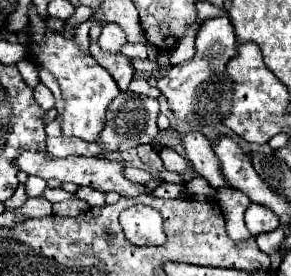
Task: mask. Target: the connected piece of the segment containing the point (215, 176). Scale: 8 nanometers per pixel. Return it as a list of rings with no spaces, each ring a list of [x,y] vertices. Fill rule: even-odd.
[[[188,133],[182,137],[188,161],[194,165],[194,169],[210,183],[210,187],[230,187],[220,175],[220,161],[216,155],[212,155],[212,143],[200,135],[200,133]]]

